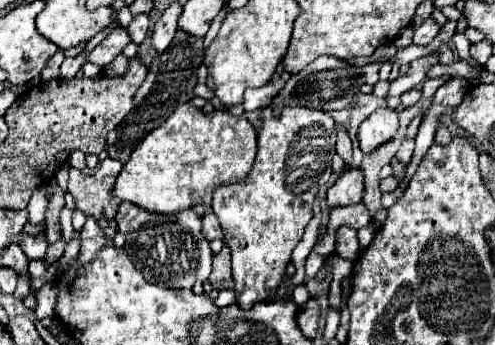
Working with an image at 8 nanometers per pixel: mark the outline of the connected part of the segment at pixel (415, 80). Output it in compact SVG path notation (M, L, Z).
M432 54L432 56L424 56L424 58L418 58L410 64L410 70L402 76L398 76L392 84L390 84L390 90L388 90L388 98L390 96L402 96L406 90L414 88L416 84L420 84L424 78L426 78L426 72L432 64L438 62L438 54Z

